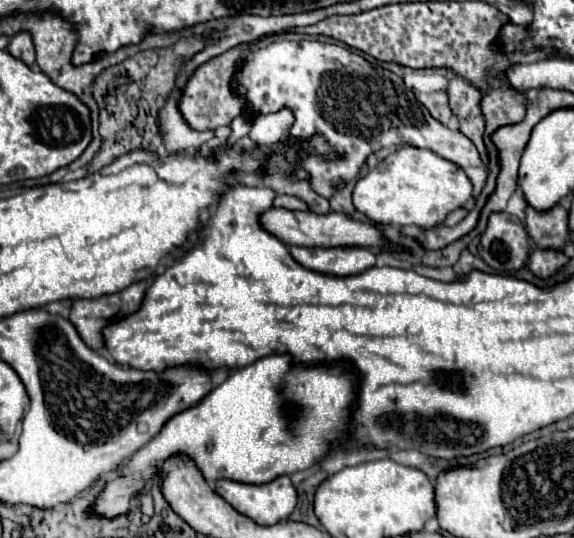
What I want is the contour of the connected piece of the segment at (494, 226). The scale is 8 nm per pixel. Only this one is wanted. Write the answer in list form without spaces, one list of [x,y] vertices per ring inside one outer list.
[[[507,212],[489,214],[487,228],[481,234],[479,256],[499,274],[519,270],[529,256],[527,232],[521,220]]]

